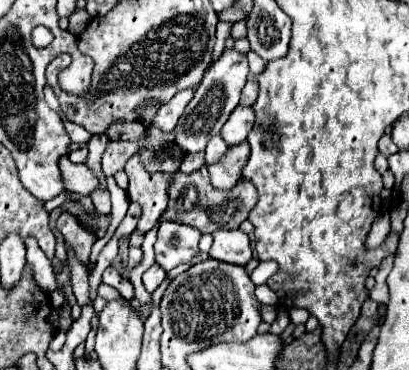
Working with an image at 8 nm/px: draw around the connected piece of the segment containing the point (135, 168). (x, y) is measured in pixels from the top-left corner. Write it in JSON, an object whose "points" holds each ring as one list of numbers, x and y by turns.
{"points":[[133,155,127,165,125,173,129,175,129,201,141,205,143,215,137,223,137,233,147,233,157,219,163,215,167,207,167,185,171,181,169,173,147,173,137,155]]}

